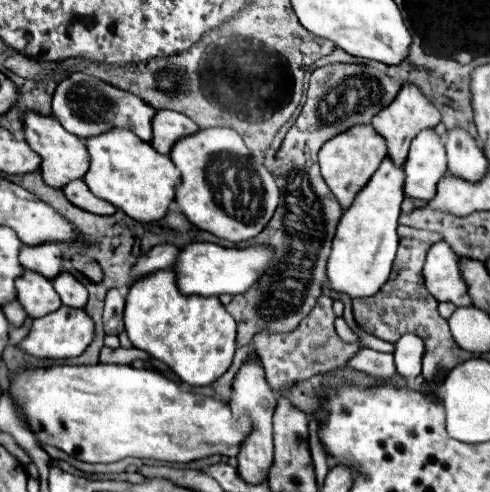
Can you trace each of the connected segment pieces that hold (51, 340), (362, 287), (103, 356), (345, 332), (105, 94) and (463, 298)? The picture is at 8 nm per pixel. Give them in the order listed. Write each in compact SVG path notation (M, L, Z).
M60 306L56 312L46 314L42 318L32 320L28 336L18 344L18 348L34 358L40 360L60 360L60 358L76 358L80 356L88 344L92 342L94 336L94 322L90 316L86 316L84 310L80 308L66 308Z
M386 158L376 174L370 178L370 182L358 192L348 212L342 214L326 270L328 284L334 292L346 294L352 300L370 298L388 280L398 248L396 226L400 216L400 204L404 200L402 180L404 168L396 168L394 164L390 164L390 158Z
M104 346L100 352L100 362L106 362L106 364L132 364L134 360L150 360L150 356L138 348L110 350Z
M336 318L336 332L338 332L338 336L340 336L342 340L346 340L346 342L354 342L354 340L358 340L356 332L346 324L344 318Z
M74 72L58 84L54 92L54 100L52 100L52 114L70 134L78 138L90 138L90 136L108 132L112 128L124 128L124 130L134 132L140 140L150 142L152 120L156 116L156 108L132 92L120 90L84 72Z
M446 242L430 248L422 270L426 290L438 302L452 302L456 306L472 306L466 280L460 272L460 256Z

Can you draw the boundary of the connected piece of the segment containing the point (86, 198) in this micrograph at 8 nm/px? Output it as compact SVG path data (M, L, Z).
M74 180L74 182L70 182L62 192L66 194L66 198L68 198L74 206L78 206L78 208L90 212L90 214L110 216L110 214L116 212L116 208L114 208L112 204L108 204L106 200L94 196L94 194L90 192L90 188L86 186L84 180Z

